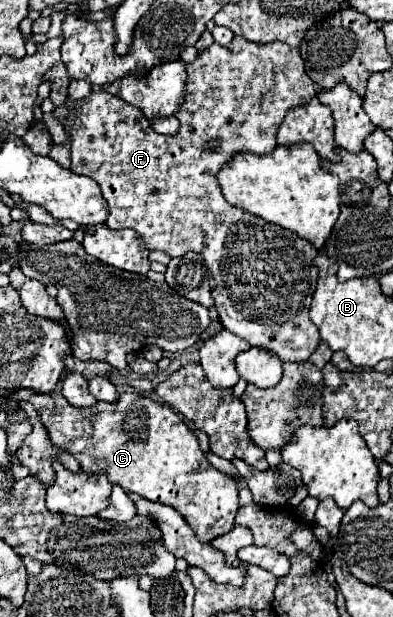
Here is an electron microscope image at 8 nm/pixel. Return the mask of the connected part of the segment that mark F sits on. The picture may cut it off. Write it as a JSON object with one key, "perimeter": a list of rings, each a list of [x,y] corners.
{"perimeter":[[[235,36],[227,46],[211,44],[209,48],[201,50],[199,56],[191,64],[187,64],[187,72],[189,72],[189,84],[187,84],[187,90],[185,90],[185,106],[179,112],[175,113],[175,117],[179,118],[179,124],[181,124],[179,132],[175,136],[157,134],[151,128],[151,122],[143,116],[143,112],[137,106],[127,104],[125,100],[113,96],[113,94],[107,94],[107,92],[99,90],[99,92],[91,92],[91,96],[87,96],[85,100],[77,100],[73,104],[77,108],[77,114],[73,114],[73,124],[69,126],[69,134],[71,134],[71,158],[73,158],[71,170],[77,172],[77,174],[87,174],[87,176],[91,176],[99,184],[99,188],[103,192],[103,198],[109,204],[109,216],[107,216],[107,222],[105,222],[109,228],[133,228],[143,238],[143,242],[145,242],[145,246],[149,250],[163,250],[169,256],[179,256],[179,254],[185,254],[189,250],[199,252],[203,256],[203,260],[205,260],[205,264],[209,268],[209,280],[211,280],[215,308],[219,312],[219,320],[221,320],[221,324],[223,324],[225,330],[229,330],[235,336],[247,340],[253,348],[271,352],[281,362],[305,362],[305,360],[309,360],[309,356],[315,352],[315,348],[319,344],[317,326],[309,320],[309,304],[311,304],[311,296],[313,296],[315,284],[317,284],[317,266],[313,264],[313,260],[317,256],[317,250],[307,240],[301,240],[293,232],[289,232],[285,228],[277,228],[277,226],[273,226],[273,224],[269,224],[269,222],[265,222],[265,220],[261,220],[261,218],[257,218],[253,214],[247,214],[245,210],[239,210],[239,208],[227,204],[225,200],[221,200],[223,196],[219,194],[217,172],[235,154],[245,154],[245,152],[251,152],[251,154],[257,154],[257,156],[271,154],[275,150],[275,146],[277,146],[277,136],[275,134],[277,134],[277,128],[279,128],[281,120],[285,118],[285,114],[291,108],[303,106],[303,104],[307,104],[309,100],[313,100],[317,96],[315,82],[307,76],[303,60],[301,60],[297,48],[291,48],[285,42],[253,44],[253,42],[249,42],[245,38],[239,38],[239,36]]]}

